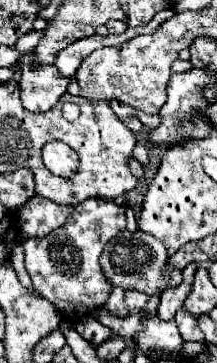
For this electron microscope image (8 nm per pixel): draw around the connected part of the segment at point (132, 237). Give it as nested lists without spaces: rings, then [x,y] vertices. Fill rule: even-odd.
[[[123,231],[123,233],[119,233],[117,237],[111,239],[107,249],[113,249],[113,251],[103,251],[101,267],[103,267],[105,277],[115,287],[143,289],[147,295],[153,295],[157,291],[173,289],[173,287],[181,285],[181,281],[183,281],[183,271],[181,269],[167,271],[169,253],[167,253],[165,245],[161,241],[157,241],[155,237],[151,237],[149,233],[141,233],[141,231],[129,233],[129,231]]]

